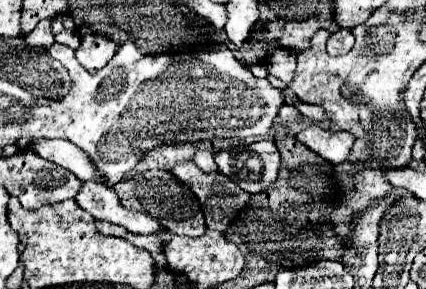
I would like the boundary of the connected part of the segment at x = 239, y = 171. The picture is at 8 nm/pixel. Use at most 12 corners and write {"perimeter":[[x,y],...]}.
{"perimeter":[[273,141],[215,153],[221,173],[253,195],[281,169]]}

